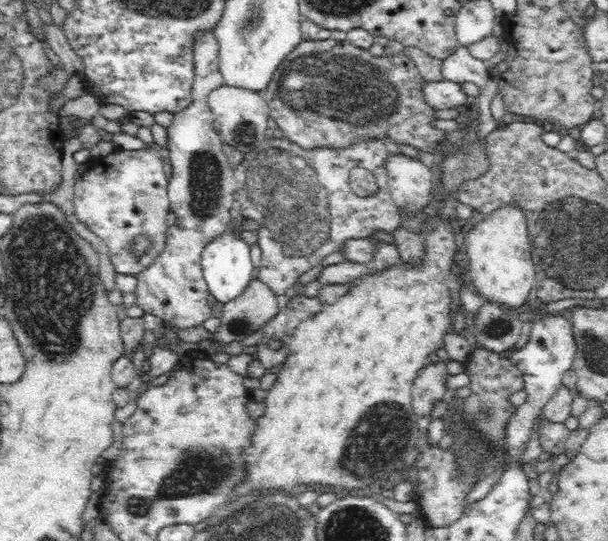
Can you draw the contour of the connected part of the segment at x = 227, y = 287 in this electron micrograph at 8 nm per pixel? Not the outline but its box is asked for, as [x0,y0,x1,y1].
[201,216,255,304]

